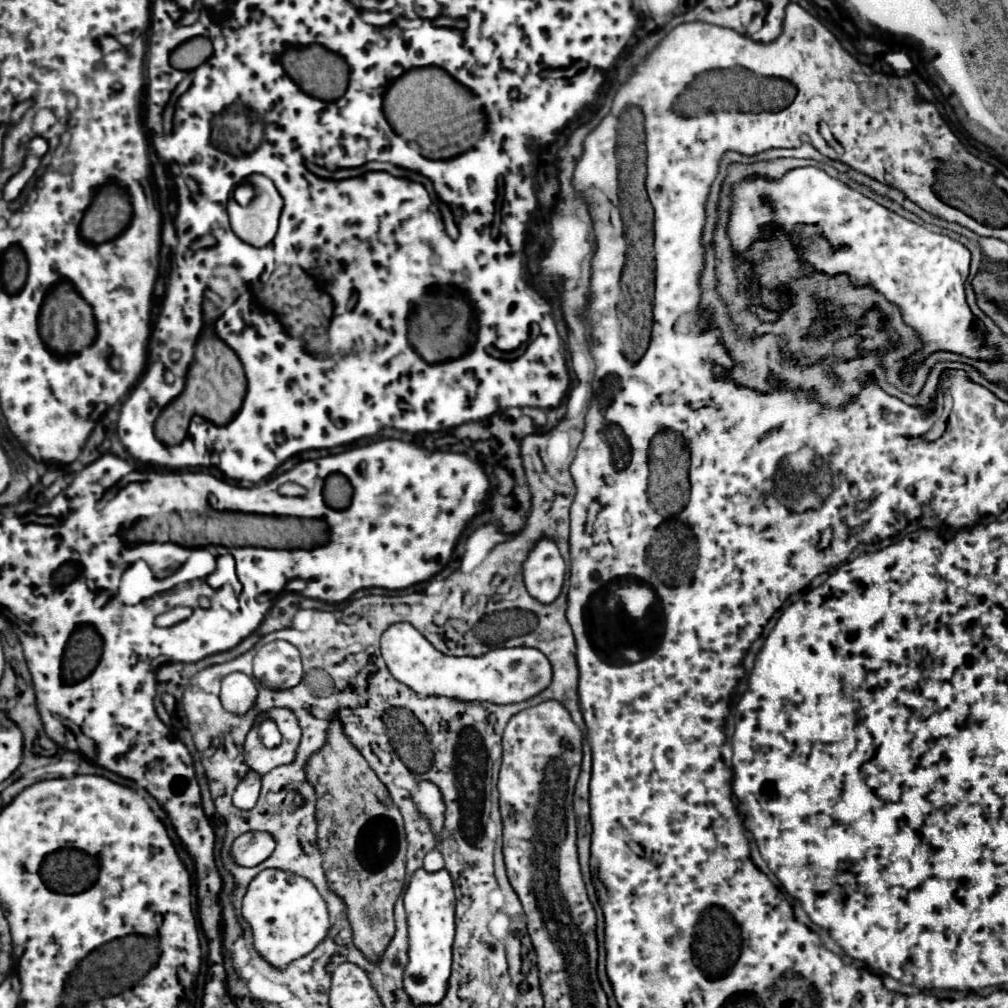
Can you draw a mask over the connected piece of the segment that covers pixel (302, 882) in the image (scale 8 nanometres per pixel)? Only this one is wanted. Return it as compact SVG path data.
M277 868L263 870L249 884L249 890L243 898L241 914L253 928L257 952L267 962L271 962L275 968L285 968L291 960L299 958L301 942L317 940L317 926L323 926L325 938L331 928L327 904L321 898L315 884L299 874L293 874L287 870L277 870Z

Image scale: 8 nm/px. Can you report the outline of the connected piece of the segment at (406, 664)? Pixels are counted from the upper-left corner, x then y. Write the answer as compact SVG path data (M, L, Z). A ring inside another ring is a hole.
M409 622L391 624L381 634L381 654L389 672L421 696L451 696L463 702L487 700L495 704L523 702L551 682L551 664L535 648L497 648L477 658L445 656Z

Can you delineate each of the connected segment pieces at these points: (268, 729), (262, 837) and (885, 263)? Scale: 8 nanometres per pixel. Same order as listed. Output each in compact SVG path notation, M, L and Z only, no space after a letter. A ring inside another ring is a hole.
M265 720L261 726L259 726L259 738L261 742L267 746L267 748L275 748L281 744L281 732L277 728L275 722L271 720Z
M245 832L233 842L231 856L239 866L257 866L275 850L275 838L269 832Z
M795 168L789 170L781 180L767 180L767 178L751 178L745 180L737 186L733 186L733 208L731 208L731 220L729 220L729 236L735 252L743 252L753 240L765 238L769 232L765 230L765 224L779 224L785 230L793 230L797 222L815 222L821 228L821 234L825 240L831 242L831 246L837 250L837 254L831 256L807 256L805 260L827 274L837 274L837 272L849 272L855 284L873 284L879 292L883 292L891 302L897 302L903 310L905 322L917 330L921 342L925 342L925 350L919 356L913 356L907 362L905 372L901 378L909 382L909 374L917 364L931 352L935 350L951 350L969 358L993 358L993 350L983 348L983 340L975 338L973 332L973 314L967 308L965 302L965 290L963 284L969 274L969 262L971 254L969 250L961 244L951 240L949 236L929 232L927 228L883 208L881 204L873 202L871 198L863 196L861 192L849 188L837 178L831 178L827 172L821 168Z

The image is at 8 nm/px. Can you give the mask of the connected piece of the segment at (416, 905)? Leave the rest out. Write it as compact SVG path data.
M417 870L405 890L405 910L409 924L409 964L405 968L405 988L415 1004L437 1004L443 1000L451 974L451 946L455 936L455 894L447 870Z

